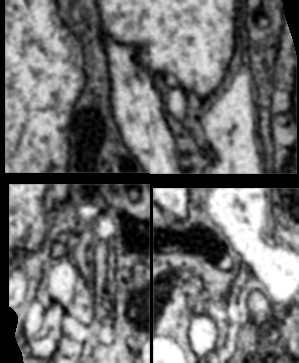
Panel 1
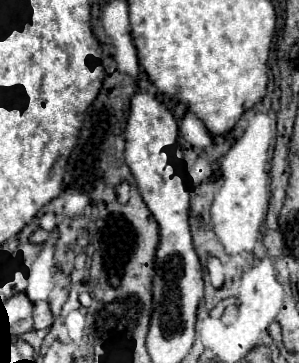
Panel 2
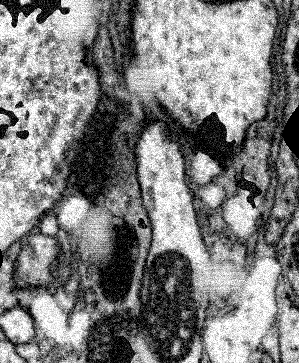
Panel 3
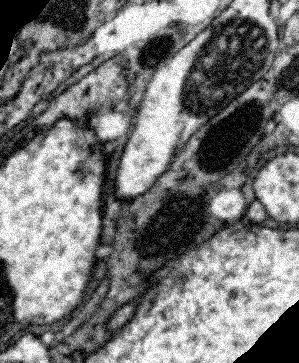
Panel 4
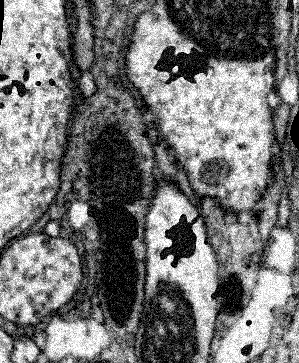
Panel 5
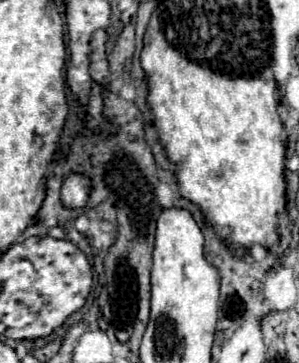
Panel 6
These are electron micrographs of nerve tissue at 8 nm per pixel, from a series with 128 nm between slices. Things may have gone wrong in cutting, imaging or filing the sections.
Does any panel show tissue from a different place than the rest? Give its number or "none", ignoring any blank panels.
none

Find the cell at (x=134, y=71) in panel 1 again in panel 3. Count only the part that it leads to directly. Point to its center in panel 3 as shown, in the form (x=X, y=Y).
(x=175, y=298)

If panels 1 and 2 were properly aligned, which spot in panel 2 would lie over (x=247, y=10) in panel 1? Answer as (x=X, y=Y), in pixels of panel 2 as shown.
(x=280, y=41)

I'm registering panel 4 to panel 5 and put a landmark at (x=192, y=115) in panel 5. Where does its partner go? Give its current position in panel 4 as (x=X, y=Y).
(x=72, y=210)

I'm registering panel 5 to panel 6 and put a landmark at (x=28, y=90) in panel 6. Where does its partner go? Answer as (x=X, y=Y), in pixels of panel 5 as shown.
(x=30, y=93)

